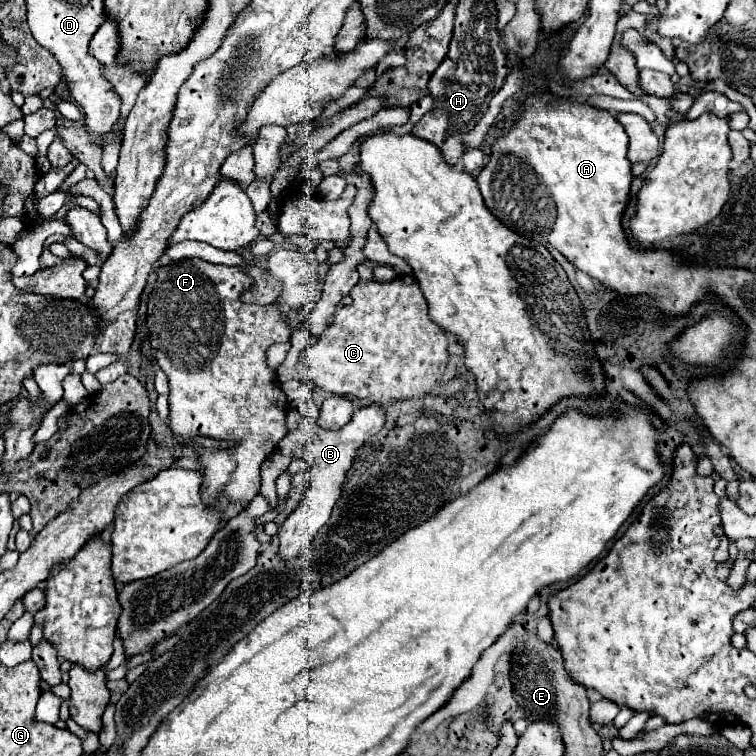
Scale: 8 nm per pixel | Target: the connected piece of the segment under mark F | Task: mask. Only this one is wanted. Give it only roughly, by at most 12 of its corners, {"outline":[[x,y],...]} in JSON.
{"outline":[[237,266],[157,270],[147,330],[201,500],[249,506],[287,434],[277,306]]}

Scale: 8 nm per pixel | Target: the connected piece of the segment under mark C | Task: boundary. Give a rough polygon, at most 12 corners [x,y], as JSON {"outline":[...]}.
{"outline":[[413,276],[359,282],[301,378],[389,404],[455,396]]}

